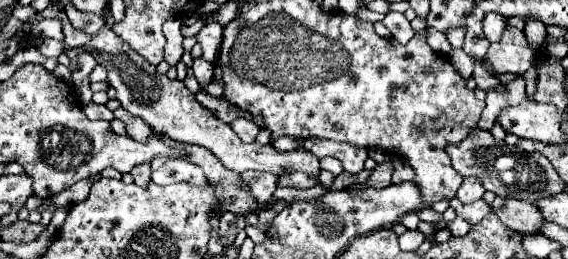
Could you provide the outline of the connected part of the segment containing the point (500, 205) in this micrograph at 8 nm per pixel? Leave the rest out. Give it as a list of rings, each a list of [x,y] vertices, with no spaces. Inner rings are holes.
[[[496,197],[492,203],[492,209],[506,227],[510,227],[520,235],[534,235],[534,233],[540,233],[542,229],[544,217],[540,215],[540,209],[532,203],[524,203],[508,197],[506,199]]]

